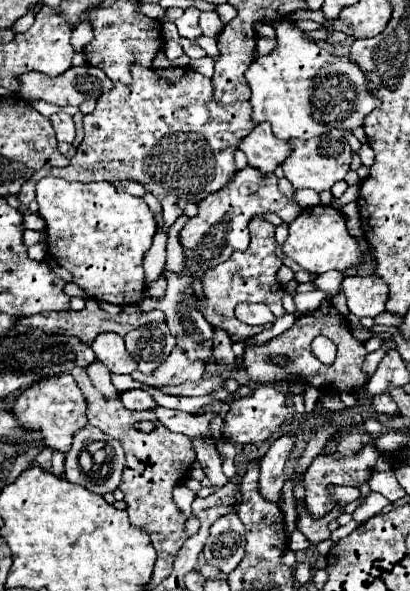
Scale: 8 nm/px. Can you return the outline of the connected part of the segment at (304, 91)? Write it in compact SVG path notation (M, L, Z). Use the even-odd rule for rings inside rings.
M288 19L272 21L272 27L276 31L278 49L266 57L256 57L252 67L246 71L246 81L252 89L250 103L254 107L254 125L268 121L274 135L280 139L312 139L332 127L353 132L356 127L363 126L366 115L380 105L380 100L367 92L368 77L364 77L362 69L358 69L358 65L352 63L348 57L330 55L314 41L308 41L304 37L304 31L294 27ZM332 77L346 79L356 91L355 99L355 92L351 88L346 90L345 97L352 104L352 109L344 113L340 121L336 121L336 117L330 117L338 103L338 97L334 97L334 89L332 93L328 91Z

